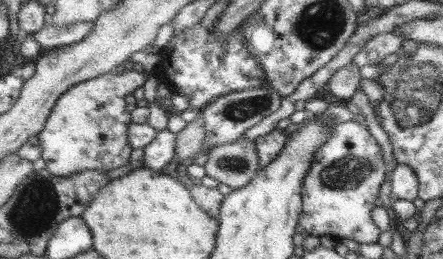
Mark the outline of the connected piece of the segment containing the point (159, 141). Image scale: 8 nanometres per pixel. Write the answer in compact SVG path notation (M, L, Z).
M168 129L157 130L156 137L144 148L144 168L161 172L177 158L176 134Z

